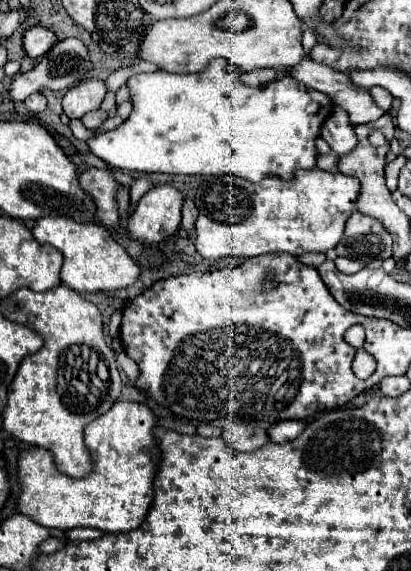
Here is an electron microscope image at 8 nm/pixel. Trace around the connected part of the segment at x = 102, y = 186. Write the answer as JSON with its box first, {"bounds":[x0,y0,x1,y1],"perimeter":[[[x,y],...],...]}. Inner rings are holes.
{"bounds":[78,167,120,227],"perimeter":[[[88,167],[80,173],[78,177],[82,189],[86,195],[96,205],[98,217],[106,227],[116,227],[118,225],[118,201],[116,201],[116,191],[120,183],[114,179],[112,169],[96,169]]]}

